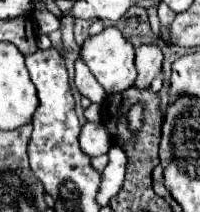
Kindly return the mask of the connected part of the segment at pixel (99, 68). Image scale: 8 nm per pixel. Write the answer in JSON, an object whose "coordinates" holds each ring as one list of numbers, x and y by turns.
{"coordinates":[[105,27,101,33,91,35,89,39,85,39,85,43,81,45,79,57,83,59,85,65,89,65,89,71,95,75,95,79,99,81,99,85,109,93,121,93,125,89,129,89,137,77,135,71,135,49,133,45,121,35,121,31,117,27]]}

